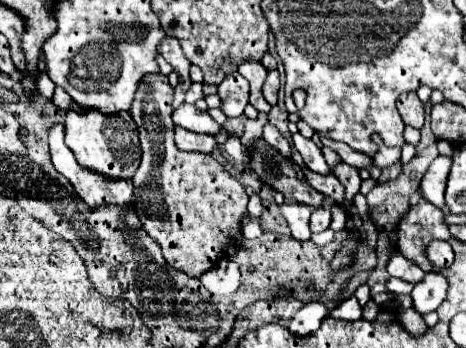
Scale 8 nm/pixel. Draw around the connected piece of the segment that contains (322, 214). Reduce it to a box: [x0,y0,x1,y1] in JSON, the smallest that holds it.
[310,207,330,233]

